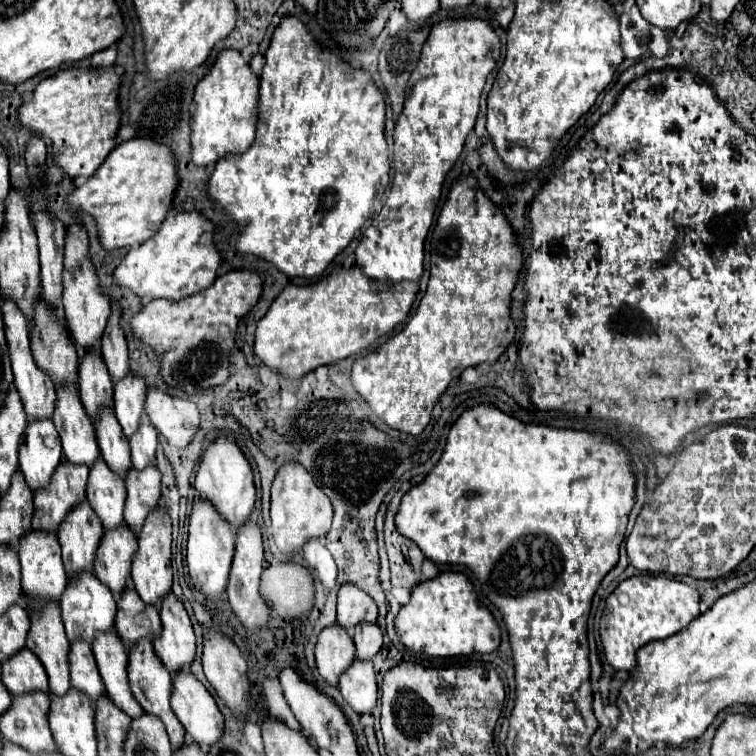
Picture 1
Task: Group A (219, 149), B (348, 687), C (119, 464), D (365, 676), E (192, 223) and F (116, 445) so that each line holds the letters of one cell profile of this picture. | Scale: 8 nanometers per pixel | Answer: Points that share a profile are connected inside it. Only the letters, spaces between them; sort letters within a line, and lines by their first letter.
A
B D
C F
E

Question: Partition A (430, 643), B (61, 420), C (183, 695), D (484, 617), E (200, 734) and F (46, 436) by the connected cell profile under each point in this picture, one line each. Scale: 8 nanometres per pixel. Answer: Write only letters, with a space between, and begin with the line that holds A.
A D
B
C E
F

